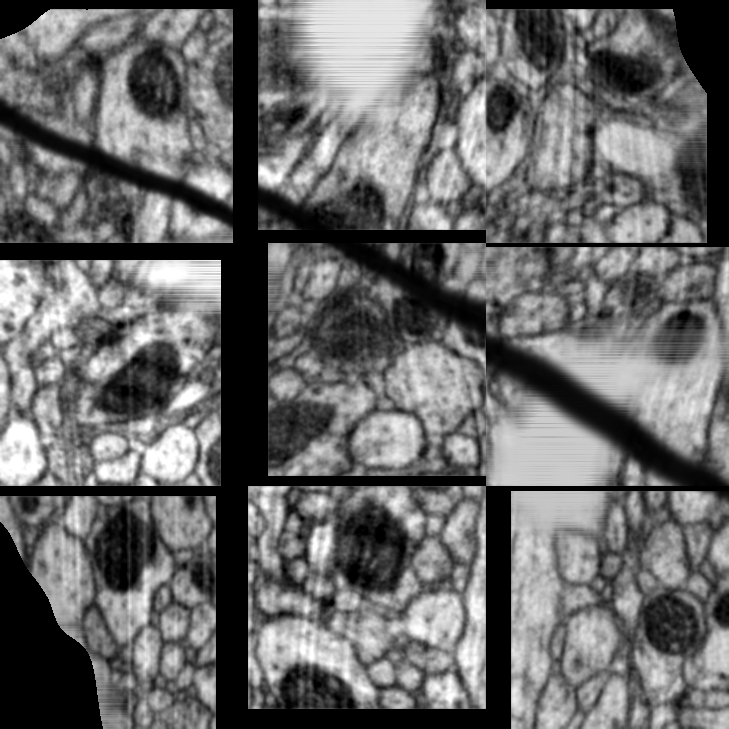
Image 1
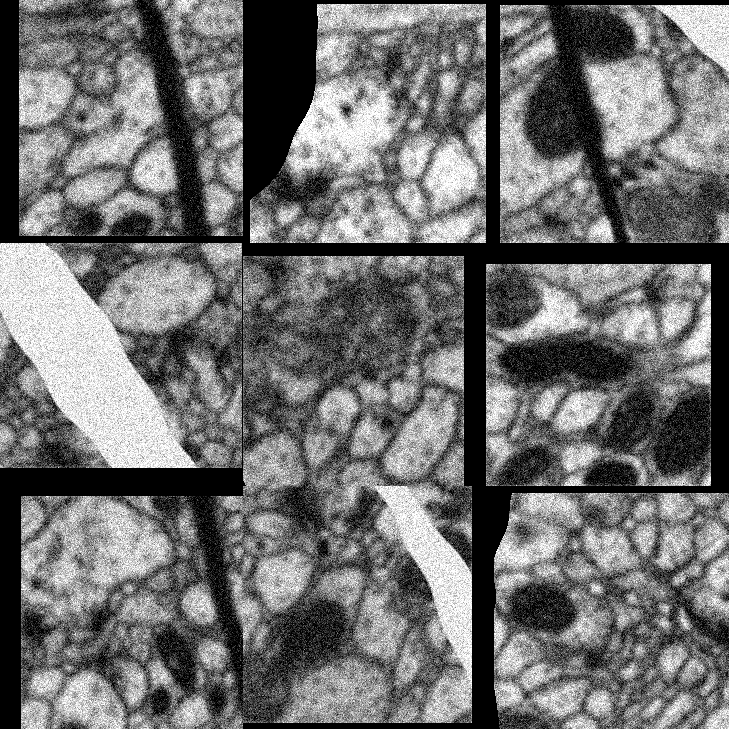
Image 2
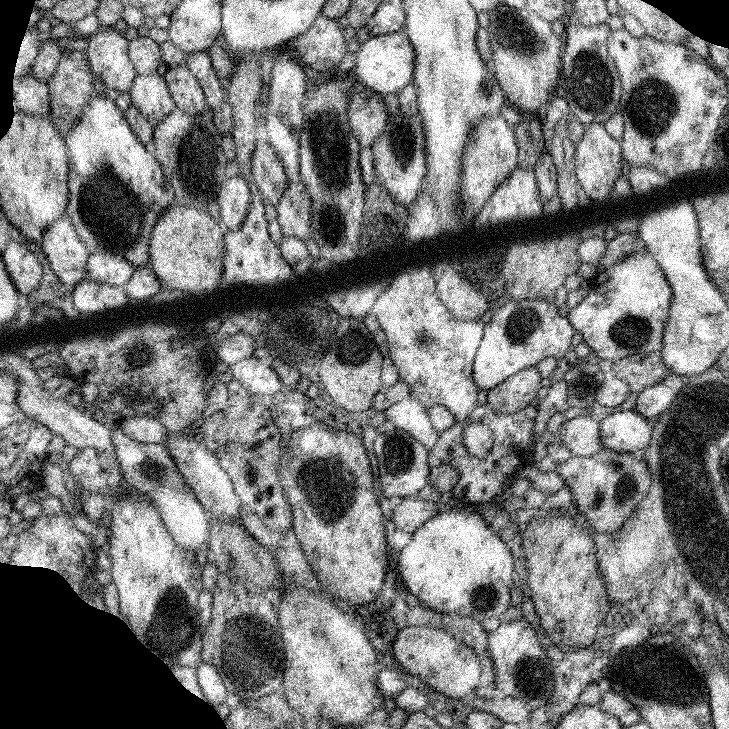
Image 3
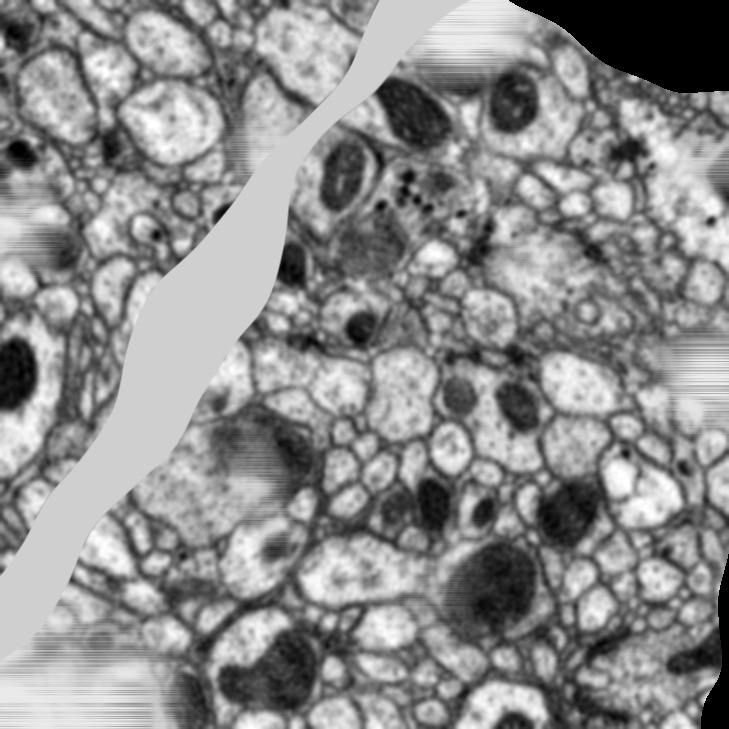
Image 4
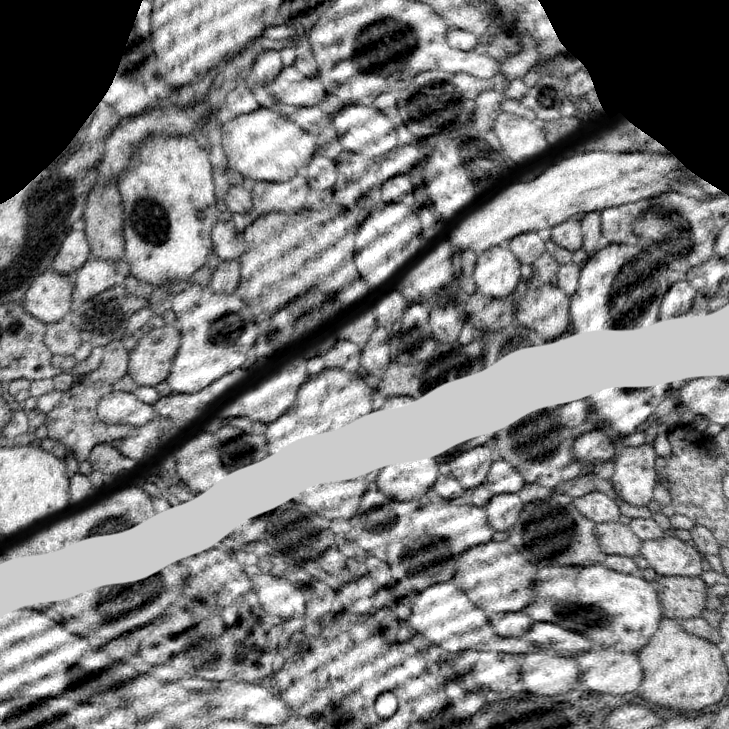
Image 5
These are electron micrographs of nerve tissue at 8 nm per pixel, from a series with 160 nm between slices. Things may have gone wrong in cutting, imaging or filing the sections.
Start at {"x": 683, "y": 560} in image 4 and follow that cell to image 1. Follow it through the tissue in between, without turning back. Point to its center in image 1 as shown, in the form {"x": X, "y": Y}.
{"x": 98, "y": 636}

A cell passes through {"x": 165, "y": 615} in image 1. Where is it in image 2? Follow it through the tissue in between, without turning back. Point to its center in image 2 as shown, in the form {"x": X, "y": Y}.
{"x": 676, "y": 507}

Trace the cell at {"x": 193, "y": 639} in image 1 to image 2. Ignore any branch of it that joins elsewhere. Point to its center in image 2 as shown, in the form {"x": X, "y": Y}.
{"x": 713, "y": 538}

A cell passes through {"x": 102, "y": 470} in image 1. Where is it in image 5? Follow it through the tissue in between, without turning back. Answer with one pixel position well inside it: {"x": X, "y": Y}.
{"x": 547, "y": 672}

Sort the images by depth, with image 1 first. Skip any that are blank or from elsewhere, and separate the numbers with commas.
1, 3, 5, 4, 2

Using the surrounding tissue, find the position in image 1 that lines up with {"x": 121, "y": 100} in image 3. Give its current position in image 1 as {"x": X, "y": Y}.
{"x": 150, "y": 624}

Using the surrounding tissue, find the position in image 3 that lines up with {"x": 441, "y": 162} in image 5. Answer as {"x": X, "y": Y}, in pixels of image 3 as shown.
{"x": 553, "y": 93}

